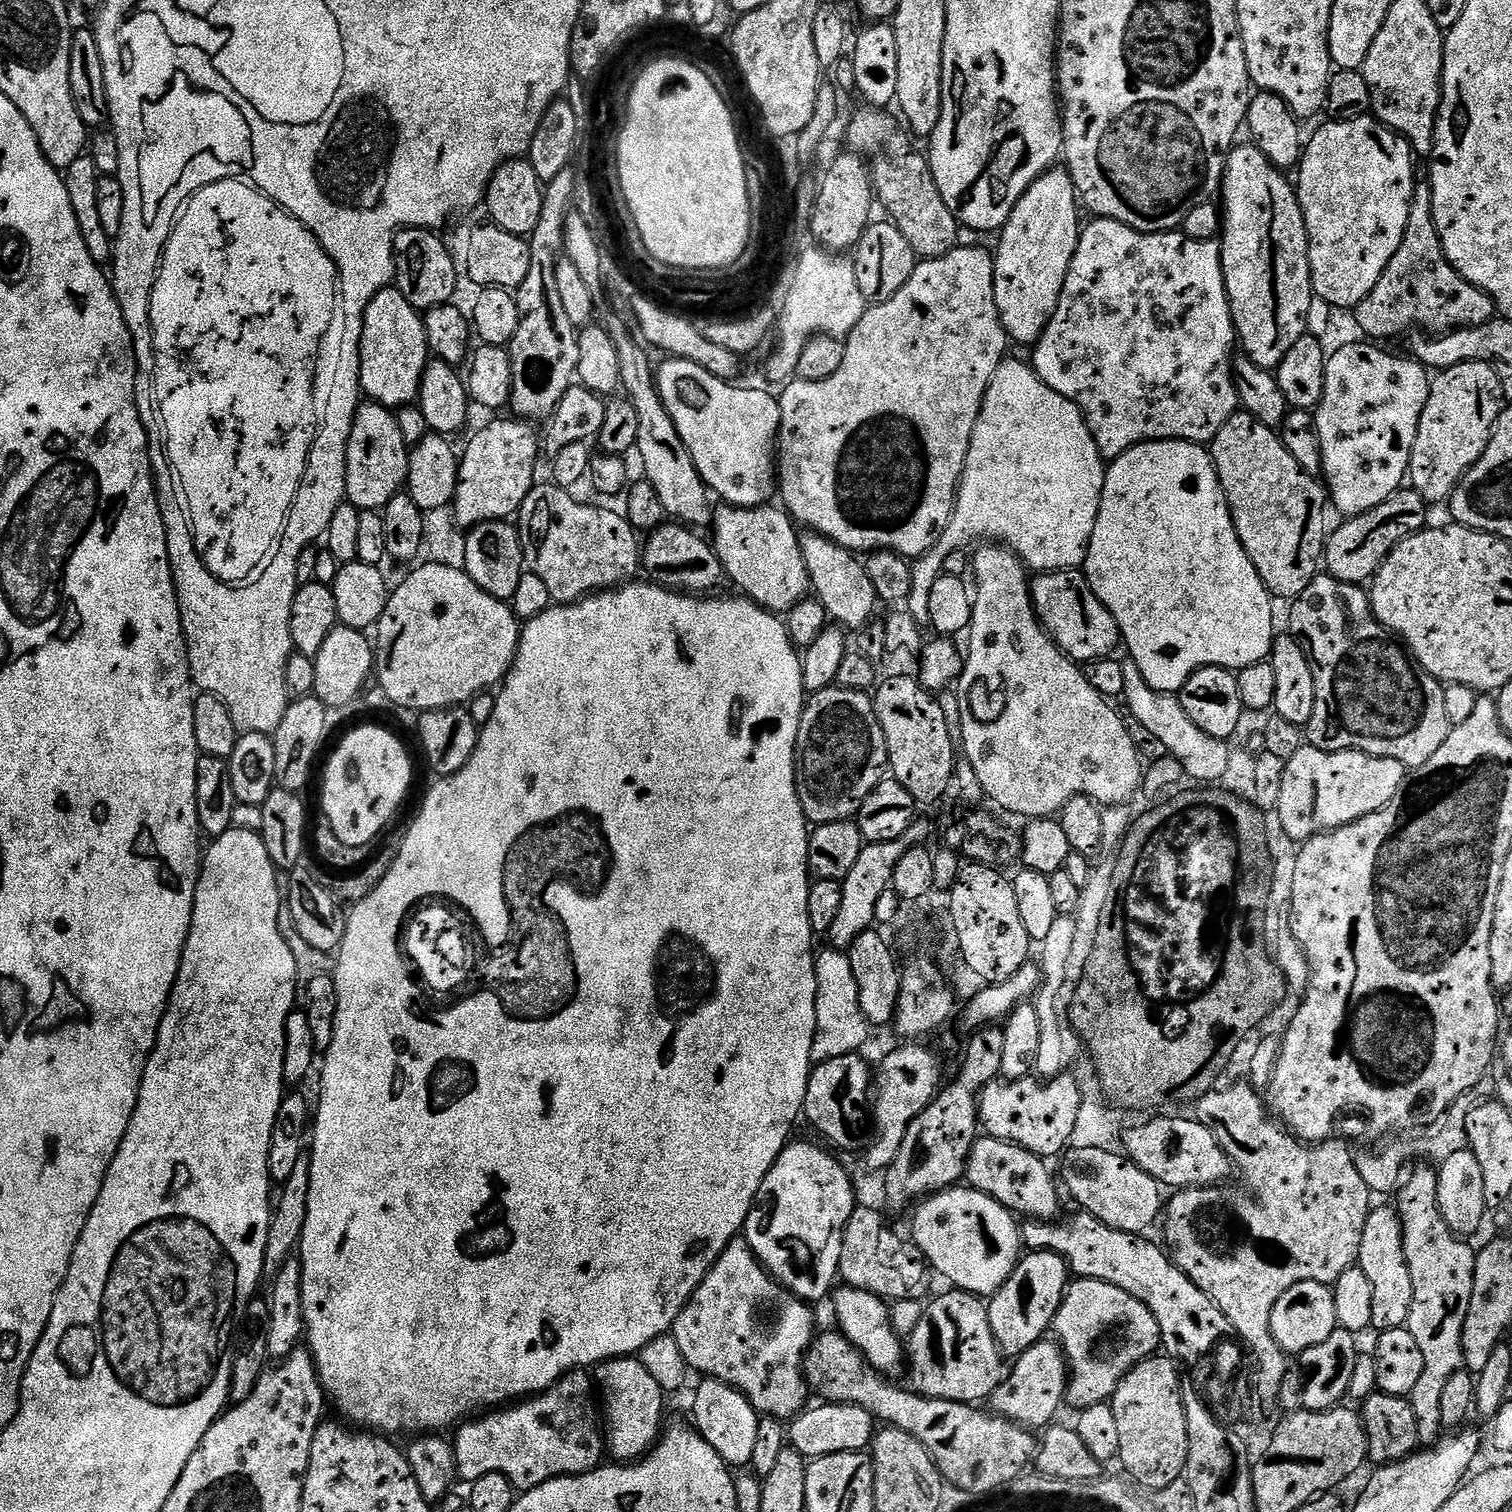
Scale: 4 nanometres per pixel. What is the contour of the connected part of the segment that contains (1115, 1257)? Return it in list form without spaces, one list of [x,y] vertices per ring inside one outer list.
[[[1083,1210],[1077,1213],[1077,1216],[1072,1216],[1069,1220],[1061,1219],[1059,1222],[1025,1223],[1022,1228],[1023,1247],[1033,1252],[1058,1254],[1068,1263],[1073,1277],[1101,1280],[1138,1298],[1138,1302],[1145,1304],[1150,1314],[1154,1314],[1154,1322],[1158,1322],[1163,1351],[1177,1361],[1196,1360],[1204,1355],[1207,1357],[1217,1344],[1233,1335],[1232,1323],[1228,1321],[1226,1314],[1222,1314],[1218,1305],[1201,1288],[1194,1286],[1191,1278],[1175,1264],[1161,1245],[1160,1249],[1154,1241],[1147,1240],[1149,1237],[1144,1234],[1114,1230]]]

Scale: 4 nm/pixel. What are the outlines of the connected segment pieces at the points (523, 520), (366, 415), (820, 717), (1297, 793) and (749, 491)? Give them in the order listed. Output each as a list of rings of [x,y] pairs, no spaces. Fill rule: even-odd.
[[[537,482],[533,484],[530,494],[526,494],[526,498],[522,502],[518,513],[518,531],[520,533],[520,541],[522,542],[522,554],[524,555],[524,567],[527,571],[542,578],[543,584],[549,590],[549,598],[556,604],[575,604],[584,599],[585,596],[591,596],[598,592],[615,589],[617,586],[623,586],[637,579],[636,571],[639,573],[642,568],[642,540],[638,535],[627,515],[611,512],[608,508],[595,508],[592,504],[583,504],[580,500],[572,497],[573,493],[566,488],[559,488],[555,482]]]
[[[361,403],[346,450],[347,503],[361,510],[383,510],[390,498],[401,495],[408,479],[409,451],[406,442],[402,442],[396,412],[380,404]]]
[[[833,686],[807,697],[796,739],[796,789],[809,825],[852,820],[860,811],[860,803],[885,779],[887,768],[886,734],[882,734],[876,705],[868,692]]]
[[[1303,746],[1289,760],[1285,761],[1285,774],[1282,775],[1282,790],[1279,791],[1275,814],[1282,820],[1282,828],[1291,840],[1303,842],[1323,832],[1333,832],[1366,814],[1374,814],[1398,794],[1406,769],[1402,762],[1394,758],[1378,758],[1365,752],[1327,752],[1311,746]]]
[[[676,357],[664,360],[656,370],[657,388],[704,483],[731,507],[767,505],[778,488],[779,399],[764,390],[740,388],[716,378],[697,363]]]

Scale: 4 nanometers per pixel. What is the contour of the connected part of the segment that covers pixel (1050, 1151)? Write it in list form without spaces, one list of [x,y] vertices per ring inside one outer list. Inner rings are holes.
[[[1061,1074],[1047,1082],[1036,1078],[993,1082],[980,1093],[978,1111],[980,1123],[987,1135],[1022,1146],[1041,1158],[1049,1158],[1059,1157],[1069,1147],[1078,1120],[1080,1101],[1075,1075]]]

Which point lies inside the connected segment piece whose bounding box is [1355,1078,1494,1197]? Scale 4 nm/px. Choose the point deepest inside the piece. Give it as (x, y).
(1380, 1167)

